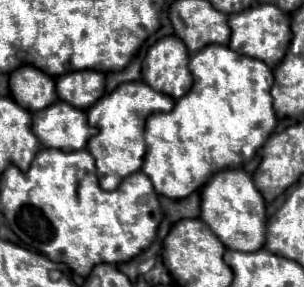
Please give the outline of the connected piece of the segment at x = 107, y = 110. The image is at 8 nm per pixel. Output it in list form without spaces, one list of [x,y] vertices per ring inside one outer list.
[[[126,82],[120,84],[114,92],[106,94],[86,110],[90,126],[98,128],[98,134],[88,140],[88,152],[96,160],[98,182],[104,190],[116,190],[116,186],[128,178],[128,174],[136,174],[142,170],[146,142],[144,142],[144,120],[152,112],[170,112],[174,108],[174,100],[166,94],[152,90],[146,82]]]

